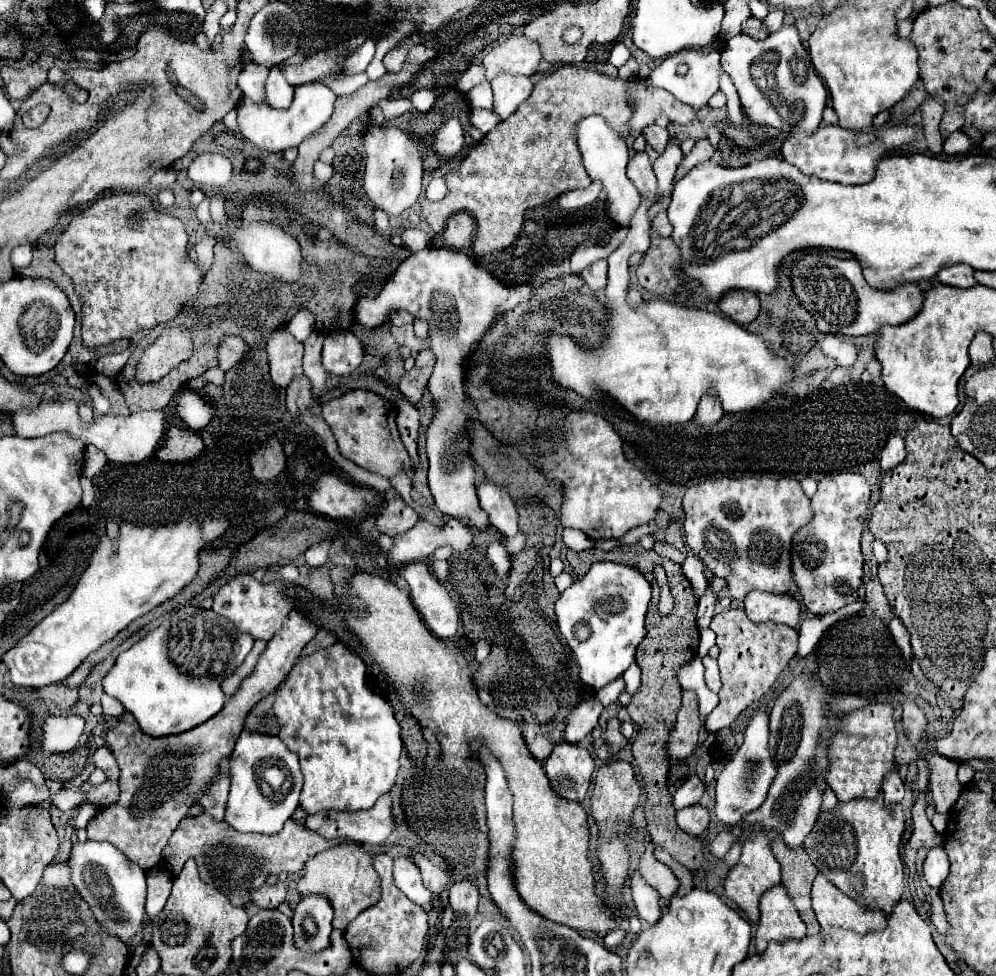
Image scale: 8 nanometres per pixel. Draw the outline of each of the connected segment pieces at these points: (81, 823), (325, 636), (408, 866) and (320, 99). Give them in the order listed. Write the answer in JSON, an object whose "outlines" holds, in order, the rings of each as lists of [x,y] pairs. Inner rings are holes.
{"outlines":[[[[83,805],[79,807],[79,813],[77,813],[77,819],[75,819],[75,829],[81,829],[81,827],[87,827],[87,823],[95,817],[95,811],[91,805]]],[[[321,629],[321,631],[319,631],[315,637],[313,637],[313,641],[309,641],[309,643],[307,643],[307,647],[303,649],[303,655],[301,655],[301,657],[309,655],[309,653],[313,653],[313,651],[317,651],[317,649],[331,647],[335,641],[337,641],[337,637],[335,637],[331,631],[325,631],[325,629]]],[[[397,857],[393,867],[395,885],[417,905],[427,905],[431,901],[431,893],[425,889],[421,881],[421,871],[413,865],[411,857]]],[[[317,81],[299,85],[295,89],[295,99],[293,99],[291,107],[285,111],[273,109],[269,105],[255,105],[247,97],[243,97],[241,103],[237,105],[237,113],[239,113],[237,121],[241,127],[241,135],[247,141],[251,141],[253,145],[257,145],[265,151],[271,151],[271,153],[283,153],[287,149],[299,147],[301,141],[305,141],[305,137],[309,137],[309,133],[321,129],[329,121],[335,99],[337,99],[337,95],[327,85],[317,83]]]]}

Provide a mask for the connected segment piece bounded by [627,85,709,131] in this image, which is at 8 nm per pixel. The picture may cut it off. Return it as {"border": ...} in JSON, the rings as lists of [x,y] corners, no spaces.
{"border":[[[655,85],[645,87],[629,87],[629,107],[633,109],[633,117],[629,119],[629,131],[641,131],[645,125],[651,125],[659,113],[665,113],[671,123],[687,125],[691,121],[701,121],[707,115],[707,107],[701,111],[693,111],[689,105],[677,101],[669,91],[657,89]]]}

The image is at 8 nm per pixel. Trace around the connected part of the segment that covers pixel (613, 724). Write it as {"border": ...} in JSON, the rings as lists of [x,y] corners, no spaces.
{"border":[[[611,717],[611,719],[607,721],[607,729],[605,729],[605,733],[603,733],[603,739],[605,739],[607,745],[619,745],[619,743],[625,741],[623,735],[619,733],[619,719],[617,719],[617,717]]]}

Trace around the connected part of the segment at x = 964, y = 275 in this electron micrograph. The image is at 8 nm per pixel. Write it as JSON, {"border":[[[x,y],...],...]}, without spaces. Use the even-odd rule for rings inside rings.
{"border":[[[951,265],[941,269],[941,273],[937,273],[939,283],[949,285],[949,287],[961,287],[961,289],[969,289],[973,285],[977,285],[975,277],[973,277],[973,269],[969,265]]]}

